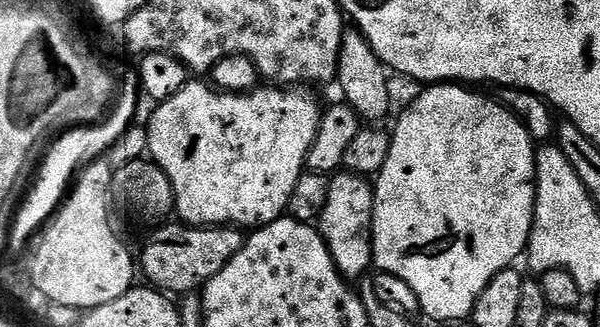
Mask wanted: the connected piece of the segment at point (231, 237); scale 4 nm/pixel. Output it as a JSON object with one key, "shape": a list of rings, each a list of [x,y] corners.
{"shape":[[[190,224],[160,225],[151,234],[151,239],[143,246],[143,251],[137,254],[137,262],[148,283],[160,292],[168,295],[187,296],[198,291],[206,282],[213,280],[237,252],[241,252],[245,241],[242,229],[234,226],[222,228],[200,228]]]}

